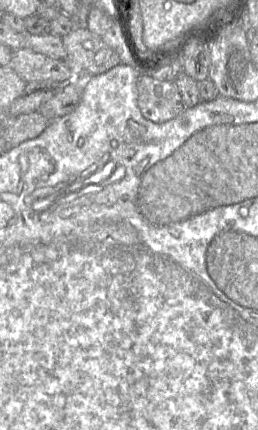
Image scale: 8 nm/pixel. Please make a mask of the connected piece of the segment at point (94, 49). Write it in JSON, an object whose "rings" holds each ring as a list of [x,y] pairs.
{"rings":[[[78,26],[62,36],[66,63],[74,76],[95,76],[121,64],[119,55],[97,34]]]}

